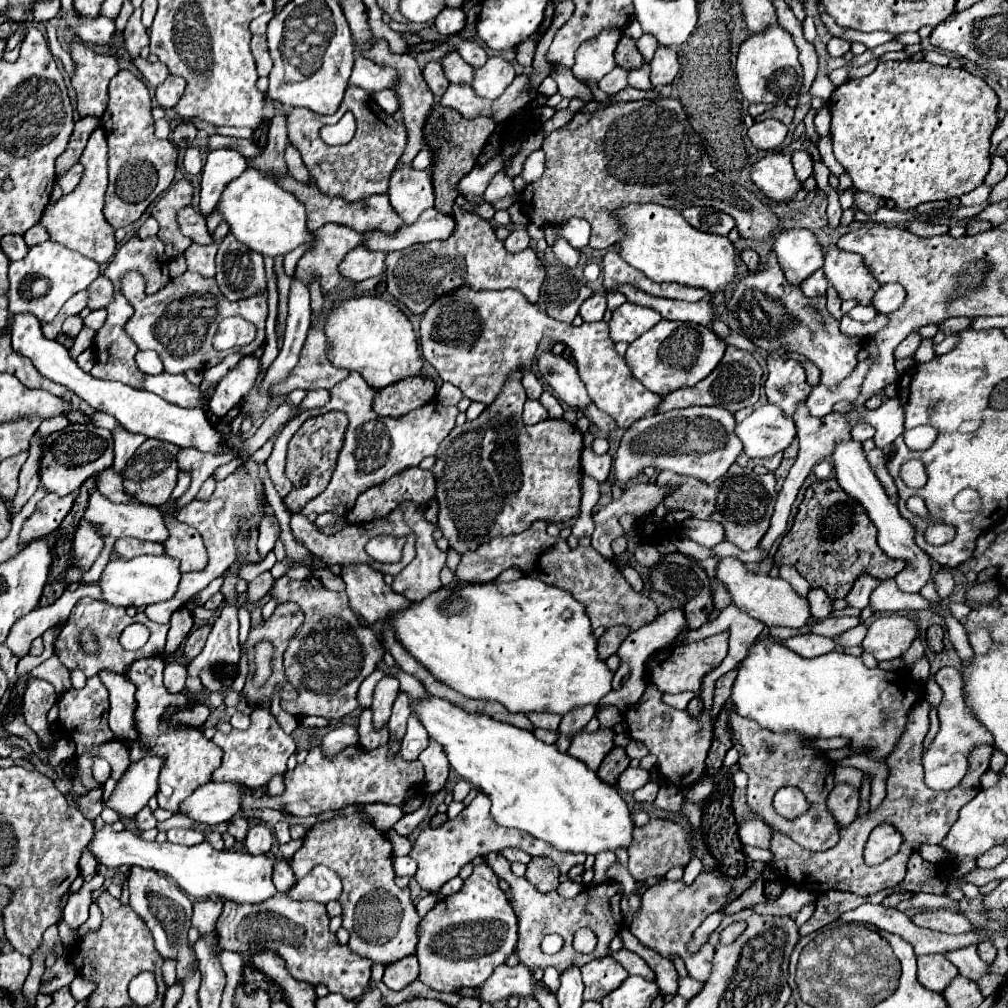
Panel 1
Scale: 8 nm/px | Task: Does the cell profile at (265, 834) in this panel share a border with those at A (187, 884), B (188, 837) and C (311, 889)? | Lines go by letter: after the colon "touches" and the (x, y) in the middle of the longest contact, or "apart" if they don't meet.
A: touches (251, 853)
B: apart
C: apart

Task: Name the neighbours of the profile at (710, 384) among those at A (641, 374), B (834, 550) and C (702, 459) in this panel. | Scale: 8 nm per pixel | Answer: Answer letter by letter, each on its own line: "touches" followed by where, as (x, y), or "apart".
A: touches (702, 378)
B: apart
C: touches (697, 405)

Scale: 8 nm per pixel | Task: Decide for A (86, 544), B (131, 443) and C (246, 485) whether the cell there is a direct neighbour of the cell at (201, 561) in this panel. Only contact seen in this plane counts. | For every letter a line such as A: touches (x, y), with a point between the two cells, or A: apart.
A: apart
B: apart
C: touches (203, 542)

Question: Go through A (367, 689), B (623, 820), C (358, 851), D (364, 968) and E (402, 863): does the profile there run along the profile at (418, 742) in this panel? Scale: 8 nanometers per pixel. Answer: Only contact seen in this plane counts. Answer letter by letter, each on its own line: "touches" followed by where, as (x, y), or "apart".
A: apart
B: touches (422, 724)
C: apart
D: apart
E: apart

